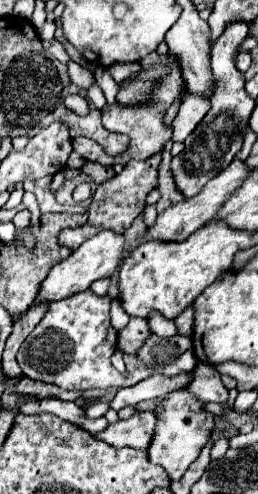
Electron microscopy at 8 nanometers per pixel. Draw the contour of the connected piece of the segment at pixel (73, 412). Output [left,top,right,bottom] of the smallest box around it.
[20,398,108,432]

